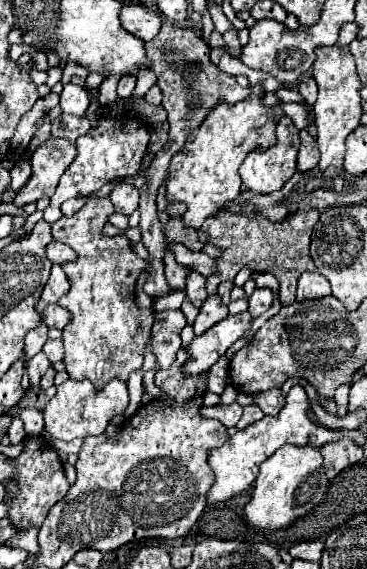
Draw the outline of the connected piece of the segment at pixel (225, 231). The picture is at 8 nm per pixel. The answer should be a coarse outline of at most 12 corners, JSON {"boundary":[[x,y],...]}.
{"boundary":[[226,211],[202,229],[222,249],[208,294],[242,267],[272,273],[294,303],[316,271],[308,247],[320,213],[282,223]]}

